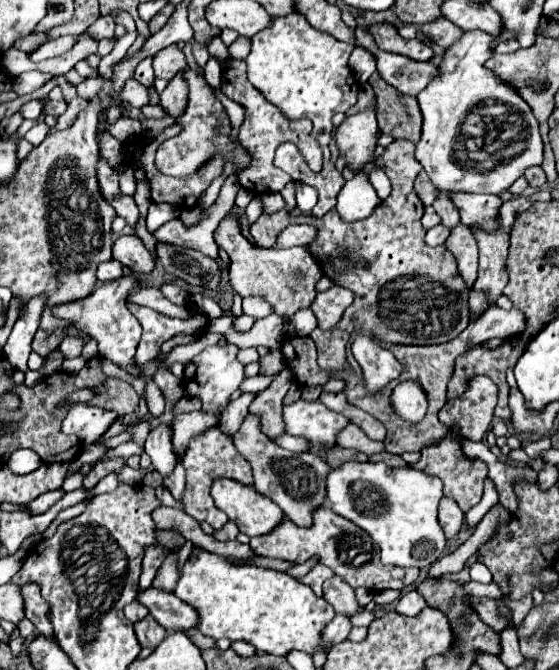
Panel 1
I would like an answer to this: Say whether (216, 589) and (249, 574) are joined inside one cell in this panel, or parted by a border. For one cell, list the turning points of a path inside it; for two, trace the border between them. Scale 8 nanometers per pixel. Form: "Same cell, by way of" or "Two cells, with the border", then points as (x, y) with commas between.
Same cell, by way of (232, 581)

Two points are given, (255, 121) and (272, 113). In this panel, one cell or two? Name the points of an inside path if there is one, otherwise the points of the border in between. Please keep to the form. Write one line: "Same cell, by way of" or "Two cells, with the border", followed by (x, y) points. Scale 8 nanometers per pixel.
Same cell, by way of (263, 120)

